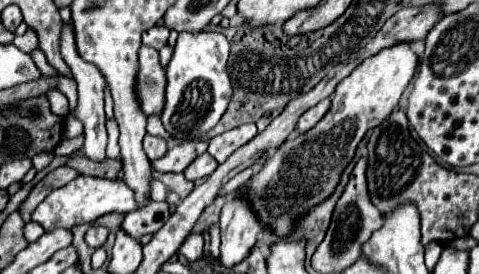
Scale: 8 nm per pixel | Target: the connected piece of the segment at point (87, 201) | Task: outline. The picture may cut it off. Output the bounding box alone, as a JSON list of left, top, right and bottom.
[31,175,137,231]

